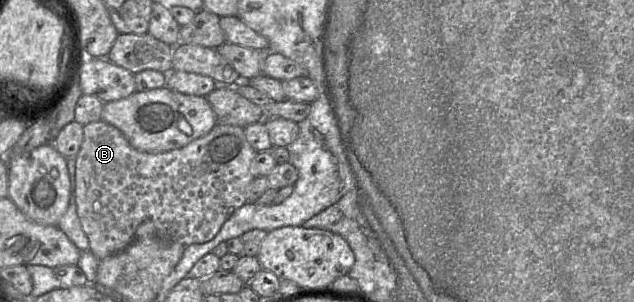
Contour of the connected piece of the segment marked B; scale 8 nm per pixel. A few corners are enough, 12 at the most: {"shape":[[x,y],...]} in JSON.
{"shape":[[217,123],[148,153],[84,125],[75,201],[89,251],[151,220],[185,247],[247,202],[257,152]]}

